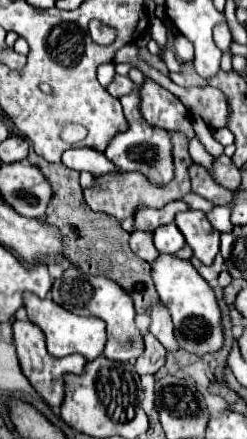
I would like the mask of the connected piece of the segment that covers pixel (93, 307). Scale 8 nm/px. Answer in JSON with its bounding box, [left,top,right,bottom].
[50,268,144,362]

